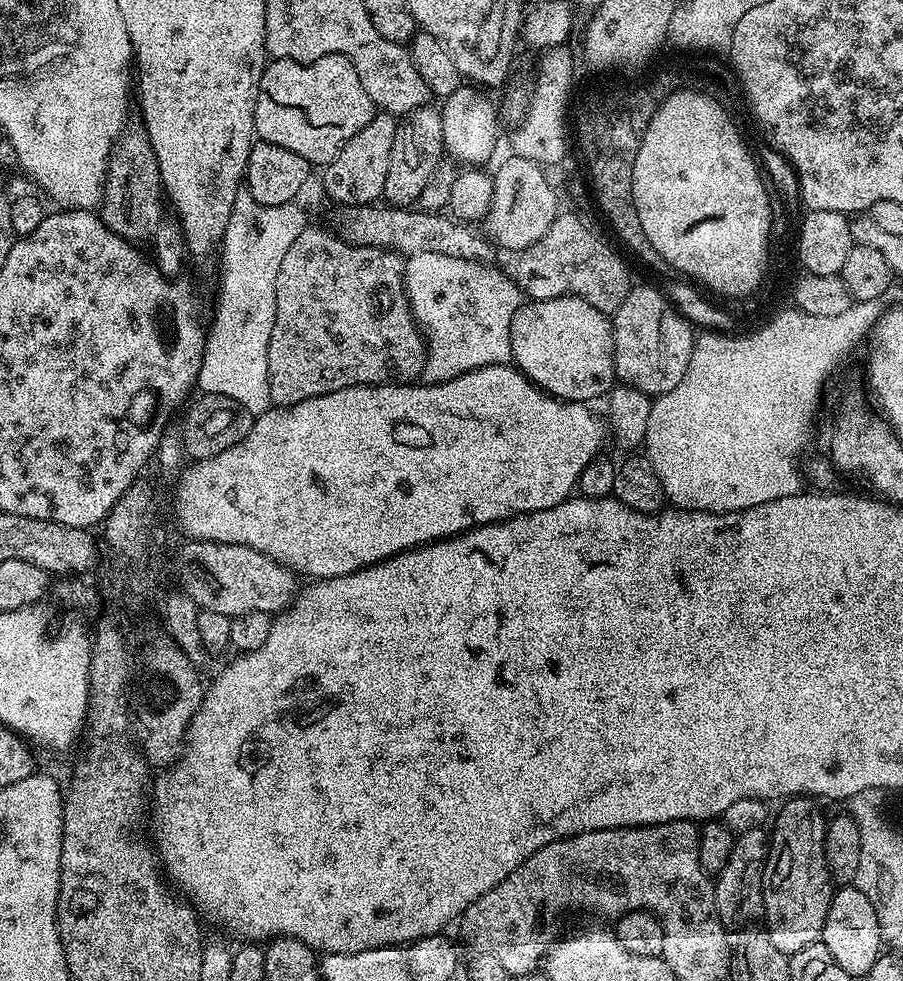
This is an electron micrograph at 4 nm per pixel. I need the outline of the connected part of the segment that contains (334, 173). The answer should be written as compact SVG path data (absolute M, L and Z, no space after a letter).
M377 111L354 138L346 141L336 157L323 169L324 188L340 206L371 205L384 195L386 170L390 170L390 146L396 133L398 120L390 112Z

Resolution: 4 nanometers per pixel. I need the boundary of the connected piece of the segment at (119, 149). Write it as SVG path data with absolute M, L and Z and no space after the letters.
M143 130L125 131L120 139L112 145L112 152L108 155L108 174L104 177L104 199L102 201L102 219L104 225L123 240L141 242L151 241L159 226L161 217L165 215L166 208L162 203L162 185L160 182L160 167L156 161L154 150L148 141L148 133Z

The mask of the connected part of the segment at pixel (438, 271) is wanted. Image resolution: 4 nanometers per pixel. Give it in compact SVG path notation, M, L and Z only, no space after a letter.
M414 253L405 259L402 292L426 341L423 383L441 384L470 370L491 364L507 364L512 360L510 322L512 313L522 303L522 293L515 279L508 277L507 280L502 273L495 272L494 268L477 260L447 257L442 253Z

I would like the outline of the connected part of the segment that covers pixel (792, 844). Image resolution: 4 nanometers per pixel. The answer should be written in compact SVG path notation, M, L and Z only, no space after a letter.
M812 798L785 799L770 828L772 861L764 886L763 919L768 920L766 929L775 949L788 957L798 950L806 950L806 946L820 943L834 891L834 881L824 858L828 820L816 804L819 803Z

